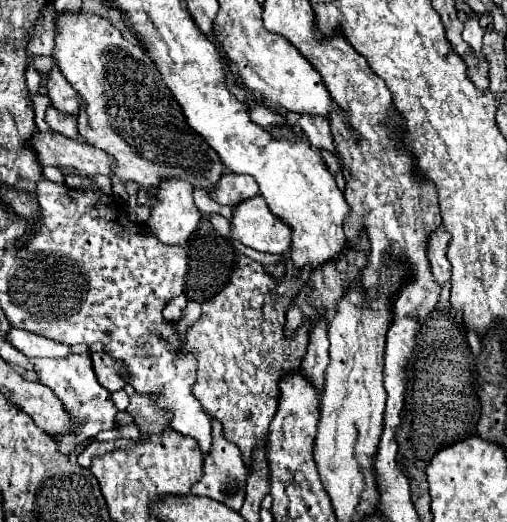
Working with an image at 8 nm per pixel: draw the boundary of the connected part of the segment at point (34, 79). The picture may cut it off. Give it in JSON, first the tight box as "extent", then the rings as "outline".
{"extent":[25,63,41,93],"outline":[[[29,63],[27,67],[29,67],[29,69],[25,71],[25,77],[27,77],[27,89],[29,89],[31,93],[37,93],[37,91],[39,91],[39,85],[41,85],[41,77],[39,77],[39,73],[35,71],[33,63]]]}

